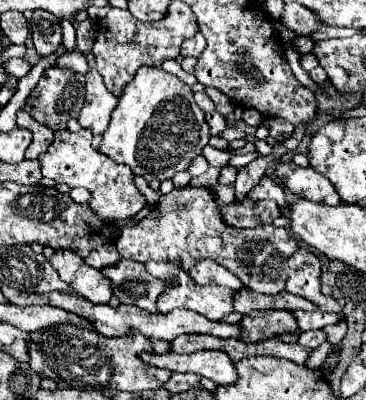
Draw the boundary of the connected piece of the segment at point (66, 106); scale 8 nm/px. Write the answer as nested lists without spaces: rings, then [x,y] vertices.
[[[48,67],[42,75],[42,79],[38,81],[38,85],[34,87],[34,91],[28,97],[28,103],[24,107],[24,111],[30,111],[30,115],[50,127],[52,131],[58,129],[66,129],[70,119],[76,119],[80,115],[82,103],[84,103],[84,95],[86,95],[86,79],[82,73],[74,73],[70,69],[62,69],[62,67]]]

